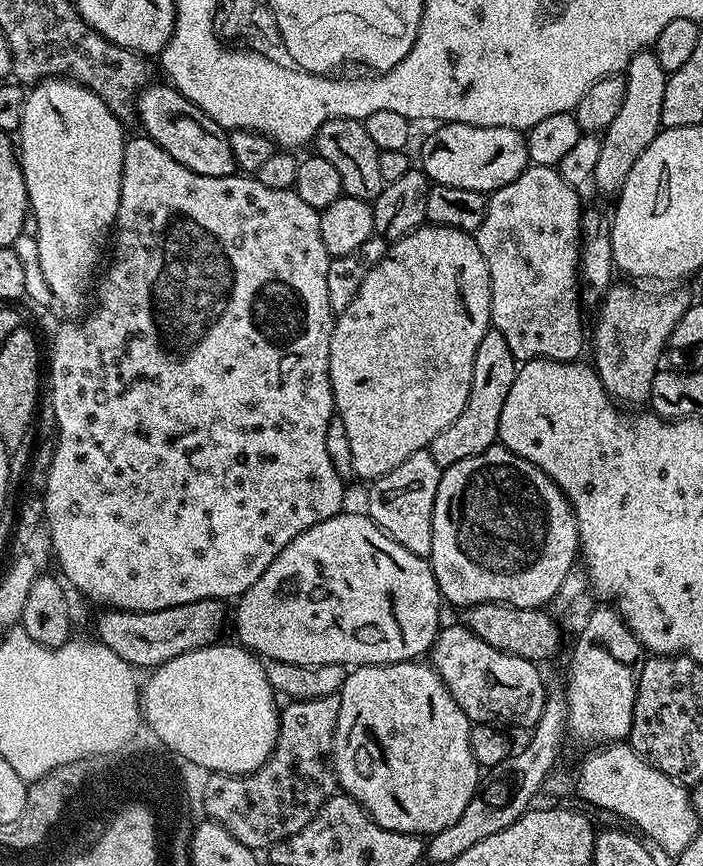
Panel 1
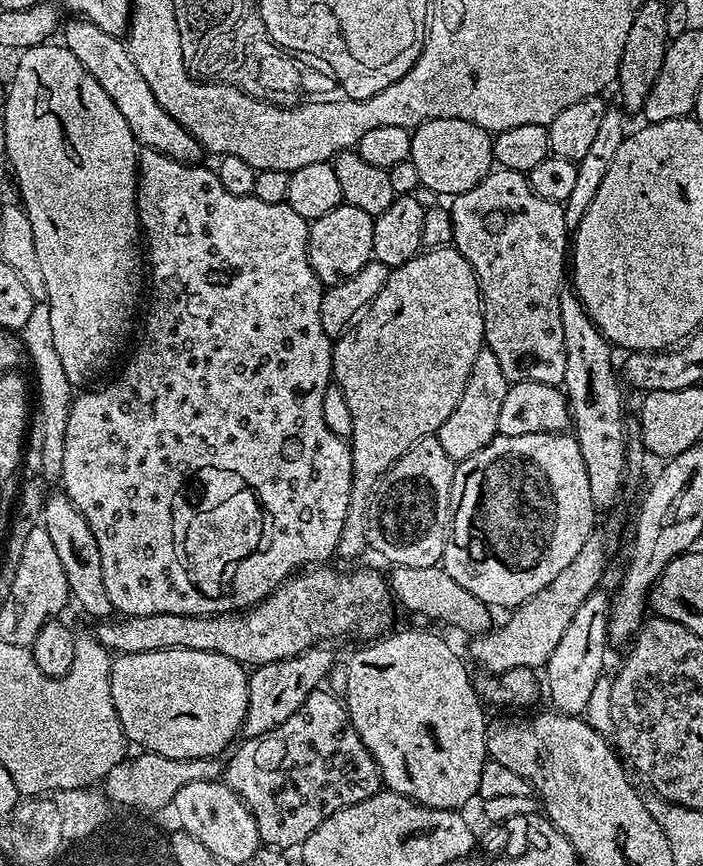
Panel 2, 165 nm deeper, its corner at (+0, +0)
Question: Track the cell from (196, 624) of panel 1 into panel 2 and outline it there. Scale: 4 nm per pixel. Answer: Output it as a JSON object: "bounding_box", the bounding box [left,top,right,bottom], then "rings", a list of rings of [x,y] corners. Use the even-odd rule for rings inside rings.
{"bounding_box":[42,491,113,618],"rings":[[[63,491],[49,493],[42,507],[42,524],[45,526],[66,576],[69,595],[81,608],[95,618],[106,618],[113,611],[102,575],[102,560],[93,531],[84,515],[70,502]]]}

